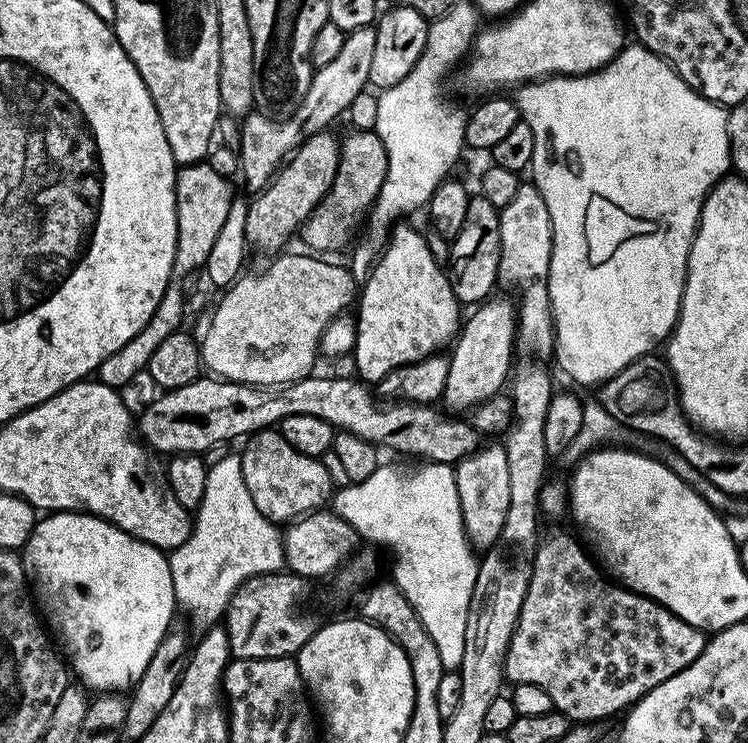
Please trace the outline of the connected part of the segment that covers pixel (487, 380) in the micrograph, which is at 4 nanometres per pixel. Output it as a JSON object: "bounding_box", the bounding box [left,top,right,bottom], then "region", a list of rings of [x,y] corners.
{"bounding_box":[442,294,516,414],"region":[[[499,294],[483,301],[462,327],[450,348],[448,373],[442,404],[456,414],[464,414],[481,404],[486,398],[497,395],[509,383],[513,371],[512,352],[516,345],[516,304]]]}

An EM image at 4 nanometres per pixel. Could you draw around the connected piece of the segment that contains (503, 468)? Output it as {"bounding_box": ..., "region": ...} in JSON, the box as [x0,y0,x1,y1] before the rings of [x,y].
{"bounding_box":[455,443,510,550],"region":[[[485,443],[476,452],[470,453],[468,457],[455,465],[456,485],[458,486],[458,498],[462,506],[462,518],[464,529],[468,535],[468,541],[472,543],[473,549],[487,550],[492,543],[502,534],[502,526],[506,526],[506,512],[510,510],[510,466],[506,462],[506,450],[504,444]]]}

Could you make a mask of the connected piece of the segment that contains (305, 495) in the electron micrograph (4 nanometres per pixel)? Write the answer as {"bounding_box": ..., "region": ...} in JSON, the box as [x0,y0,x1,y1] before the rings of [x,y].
{"bounding_box":[239,430,334,522],"region":[[[276,430],[259,431],[248,441],[250,442],[245,446],[244,452],[239,453],[242,462],[242,478],[246,482],[246,490],[250,490],[250,498],[254,498],[254,506],[258,506],[258,510],[267,520],[291,522],[308,515],[313,510],[323,509],[329,503],[334,485],[330,474],[326,474],[326,466],[322,466],[319,458],[294,450],[294,446],[290,446],[290,442],[286,442],[286,438],[282,438]]]}

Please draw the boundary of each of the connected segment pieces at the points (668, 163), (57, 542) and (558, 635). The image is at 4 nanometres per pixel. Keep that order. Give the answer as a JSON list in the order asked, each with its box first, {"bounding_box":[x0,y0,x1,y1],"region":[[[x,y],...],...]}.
[{"bounding_box":[514,46,732,386],"region":[[[625,46],[615,58],[599,72],[587,72],[585,76],[549,76],[521,84],[515,89],[514,99],[520,118],[534,130],[534,158],[530,169],[531,183],[546,198],[546,210],[550,210],[552,223],[552,253],[548,271],[548,293],[552,307],[552,321],[556,327],[554,360],[576,384],[599,386],[630,366],[641,356],[649,355],[655,344],[663,345],[672,334],[672,327],[680,316],[680,303],[684,293],[684,279],[688,273],[688,255],[692,239],[700,225],[700,211],[711,188],[732,168],[732,151],[728,137],[728,112],[713,100],[707,100],[697,89],[691,88],[677,74],[675,67],[662,56],[655,56],[643,46]]]},{"bounding_box":[22,512,178,694],"region":[[[53,512],[45,517],[37,519],[22,549],[24,574],[39,615],[54,633],[71,671],[81,676],[85,689],[96,694],[123,693],[142,678],[146,662],[150,662],[154,650],[158,650],[158,642],[162,642],[174,623],[172,611],[175,613],[178,605],[168,556],[99,516]]]},{"bounding_box":[504,532,706,722],"region":[[[548,532],[545,536],[543,533],[539,537],[536,553],[532,559],[530,586],[526,590],[526,598],[522,602],[516,629],[510,638],[510,646],[506,650],[504,678],[512,686],[517,684],[542,686],[542,690],[546,690],[546,694],[550,694],[553,709],[568,717],[569,721],[596,722],[592,720],[604,720],[607,716],[614,715],[615,712],[623,713],[631,708],[637,700],[641,700],[647,692],[654,690],[654,686],[658,686],[662,682],[666,682],[666,678],[674,678],[674,674],[686,670],[686,666],[693,664],[698,658],[698,654],[702,654],[706,636],[701,629],[690,626],[690,622],[678,618],[669,608],[654,602],[649,596],[640,596],[637,592],[631,592],[629,588],[606,578],[605,573],[594,563],[593,557],[582,547],[581,541],[577,537],[576,540],[564,532]]]}]

